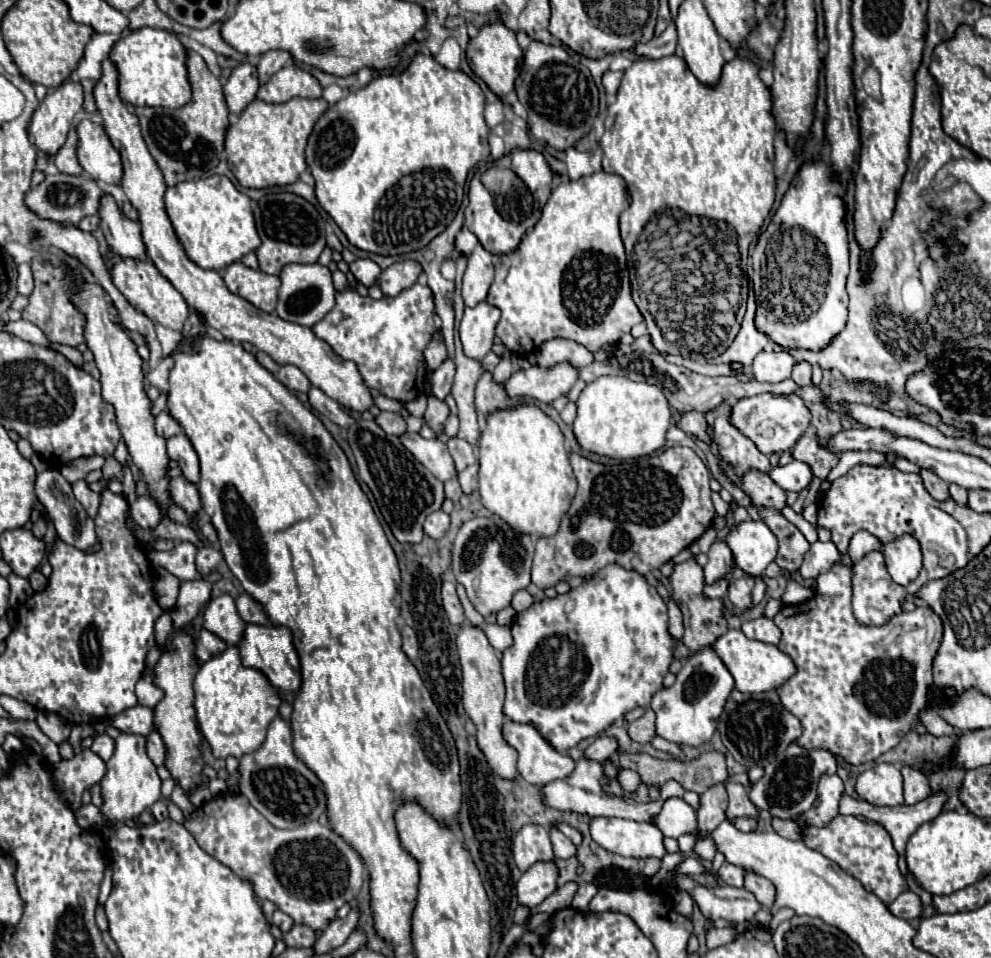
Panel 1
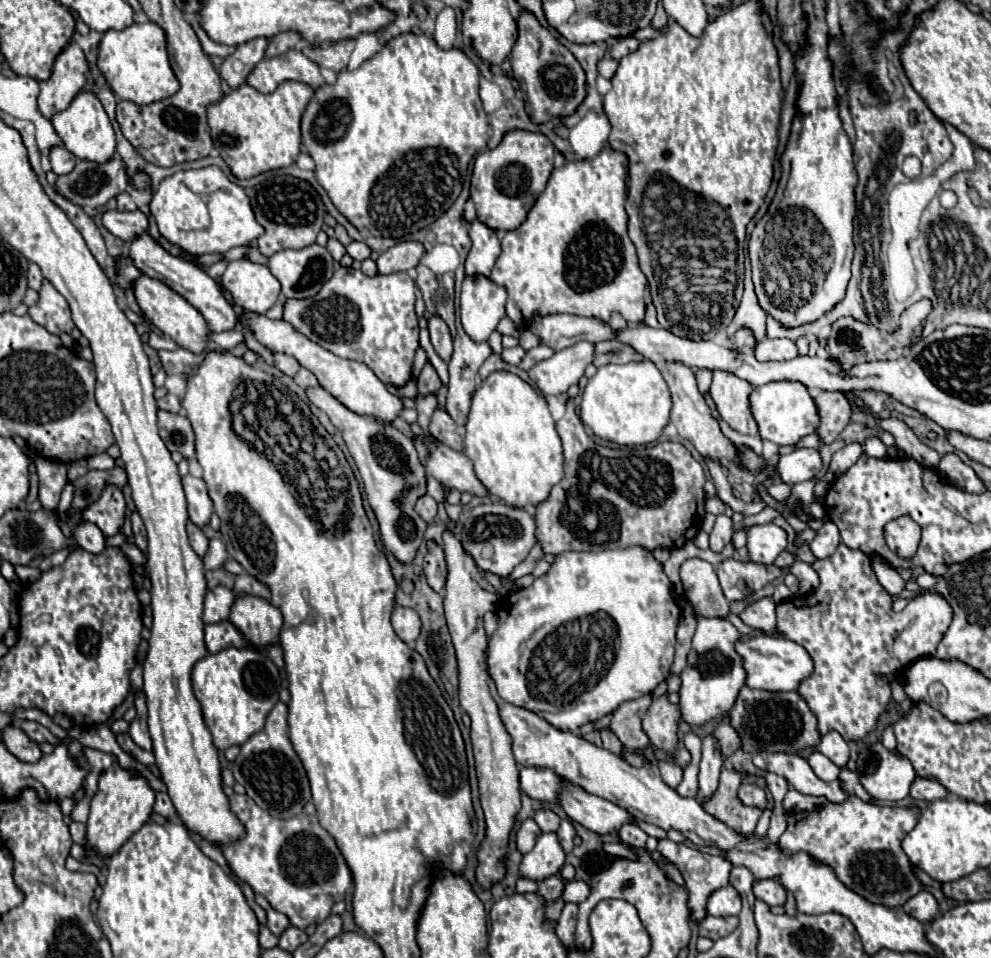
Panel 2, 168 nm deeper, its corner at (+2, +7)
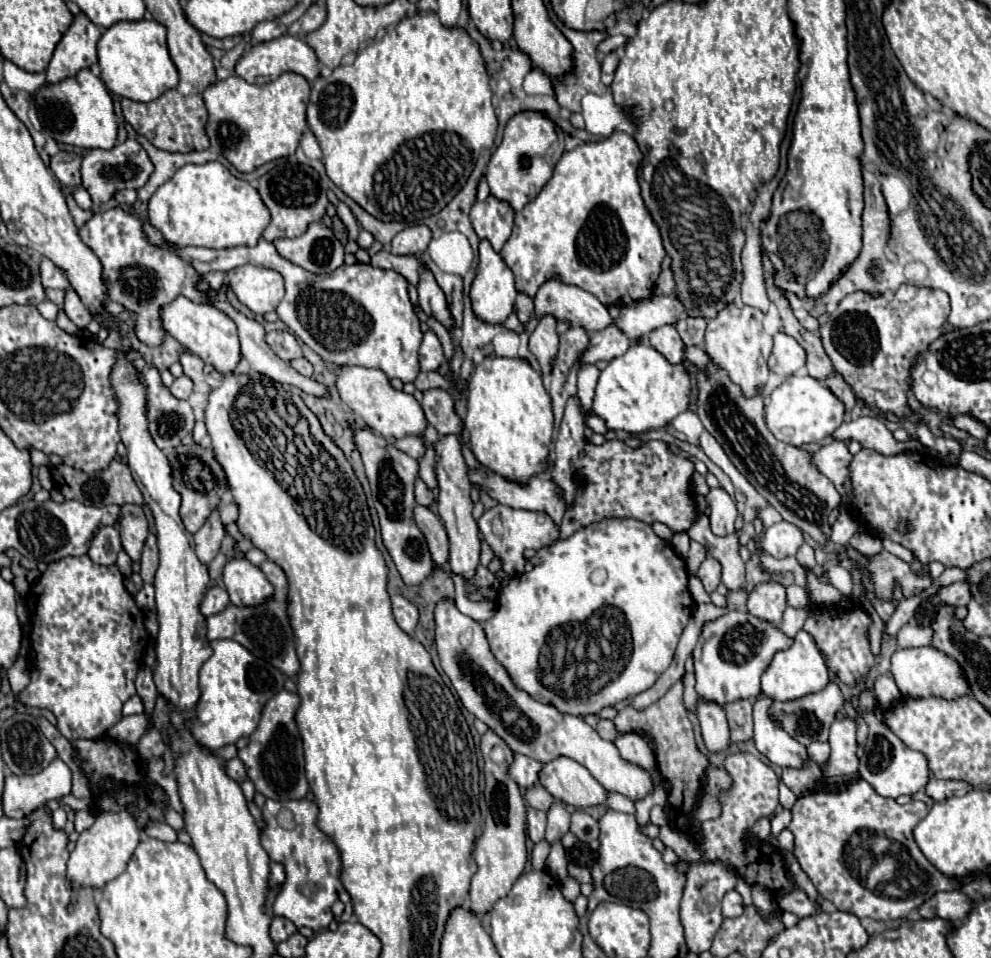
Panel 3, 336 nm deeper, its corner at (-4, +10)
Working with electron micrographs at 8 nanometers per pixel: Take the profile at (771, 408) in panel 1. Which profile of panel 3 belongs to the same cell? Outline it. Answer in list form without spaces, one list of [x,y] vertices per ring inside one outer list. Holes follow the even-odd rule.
[[[792,375],[780,389],[770,395],[766,407],[766,423],[772,435],[790,445],[820,443],[824,437],[832,435],[844,423],[846,411],[844,403],[818,379],[810,375]]]

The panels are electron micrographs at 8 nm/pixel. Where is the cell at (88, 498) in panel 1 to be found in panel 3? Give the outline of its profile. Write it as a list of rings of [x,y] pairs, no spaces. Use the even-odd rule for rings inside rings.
[[[122,505],[120,515],[122,515],[120,525],[122,547],[132,561],[140,561],[142,547],[148,537],[148,519],[144,515],[144,509],[138,505]]]

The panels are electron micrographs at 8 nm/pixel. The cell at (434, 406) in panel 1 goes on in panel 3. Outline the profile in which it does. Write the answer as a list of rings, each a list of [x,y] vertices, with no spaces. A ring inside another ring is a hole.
[[[428,329],[424,333],[424,341],[420,347],[420,367],[422,367],[422,371],[438,371],[442,361],[446,361],[442,343],[438,341],[436,333]]]

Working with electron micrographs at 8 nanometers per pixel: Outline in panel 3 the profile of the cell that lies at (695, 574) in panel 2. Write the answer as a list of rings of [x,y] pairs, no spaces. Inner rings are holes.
[[[706,557],[704,563],[700,565],[698,577],[704,583],[708,593],[712,593],[720,585],[720,571],[722,571],[722,567],[720,567],[720,563],[714,557]]]

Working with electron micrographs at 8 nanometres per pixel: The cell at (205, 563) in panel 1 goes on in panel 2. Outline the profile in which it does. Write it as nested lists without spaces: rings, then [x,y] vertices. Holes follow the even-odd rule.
[[[188,522],[188,538],[190,538],[190,546],[192,546],[192,550],[200,556],[200,558],[204,558],[204,554],[206,554],[206,550],[208,550],[208,538],[202,534],[202,530],[196,526],[196,524],[192,524],[192,522]]]

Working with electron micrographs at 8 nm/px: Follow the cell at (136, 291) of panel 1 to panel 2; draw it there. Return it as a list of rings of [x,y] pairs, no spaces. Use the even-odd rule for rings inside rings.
[[[140,274],[134,280],[134,296],[136,296],[136,302],[142,310],[142,314],[156,328],[160,328],[166,336],[170,336],[174,342],[178,342],[180,348],[188,348],[192,352],[206,350],[206,336],[208,336],[210,330],[206,328],[206,322],[204,322],[202,314],[188,300],[184,300],[178,292],[174,292],[170,286],[166,286],[164,282],[160,282],[156,278]]]

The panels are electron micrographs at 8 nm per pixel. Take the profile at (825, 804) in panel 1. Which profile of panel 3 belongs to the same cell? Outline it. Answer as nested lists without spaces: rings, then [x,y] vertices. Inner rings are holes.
[[[814,741],[814,743],[810,743],[808,747],[808,757],[814,761],[814,763],[818,763],[820,767],[828,761],[828,757],[830,757],[830,745],[828,743],[822,743],[822,741]]]

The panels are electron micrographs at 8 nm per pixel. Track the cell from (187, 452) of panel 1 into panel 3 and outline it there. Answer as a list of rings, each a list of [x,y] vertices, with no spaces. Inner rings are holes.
[[[148,367],[144,371],[144,387],[146,387],[146,419],[148,433],[154,443],[168,451],[182,443],[182,439],[194,427],[194,413],[188,401],[176,399],[168,387],[160,381],[160,369]]]

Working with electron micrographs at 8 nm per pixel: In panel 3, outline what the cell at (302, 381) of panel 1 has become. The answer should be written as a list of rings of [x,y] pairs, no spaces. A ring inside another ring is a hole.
[[[270,331],[268,335],[268,345],[272,347],[272,351],[284,359],[284,361],[290,361],[290,359],[296,359],[302,355],[302,349],[296,341],[296,337],[288,331]]]

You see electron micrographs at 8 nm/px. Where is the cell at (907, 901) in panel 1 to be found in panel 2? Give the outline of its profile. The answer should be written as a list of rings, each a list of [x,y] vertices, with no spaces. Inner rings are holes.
[[[922,890],[916,896],[912,896],[910,900],[906,900],[902,904],[902,910],[908,916],[912,916],[912,918],[916,918],[916,920],[926,924],[926,922],[930,922],[938,914],[938,902],[936,902],[936,898],[930,892]]]

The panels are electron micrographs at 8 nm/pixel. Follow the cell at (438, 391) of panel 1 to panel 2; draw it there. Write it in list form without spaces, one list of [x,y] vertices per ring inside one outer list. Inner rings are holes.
[[[434,316],[428,320],[428,330],[430,330],[430,342],[436,350],[436,354],[448,362],[450,356],[452,356],[452,338],[450,338],[450,332],[448,332],[448,326],[442,318]]]

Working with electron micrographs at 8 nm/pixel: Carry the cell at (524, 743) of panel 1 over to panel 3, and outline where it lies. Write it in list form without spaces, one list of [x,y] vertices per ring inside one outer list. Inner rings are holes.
[[[444,597],[434,607],[436,621],[436,649],[440,665],[448,675],[452,687],[456,689],[462,705],[480,721],[484,721],[514,753],[522,753],[536,761],[552,761],[552,757],[566,755],[574,761],[580,761],[592,777],[608,791],[622,793],[632,801],[646,797],[656,783],[662,781],[660,773],[628,765],[616,753],[612,741],[604,741],[582,717],[560,713],[554,705],[544,705],[530,697],[526,691],[518,689],[504,667],[484,667],[488,663],[498,663],[492,655],[484,629],[472,617],[466,617],[458,611],[454,599]]]

